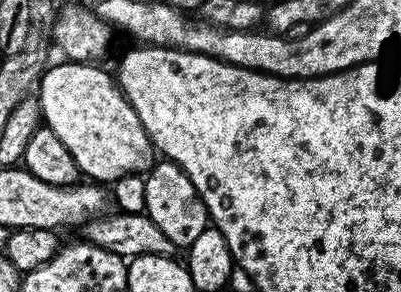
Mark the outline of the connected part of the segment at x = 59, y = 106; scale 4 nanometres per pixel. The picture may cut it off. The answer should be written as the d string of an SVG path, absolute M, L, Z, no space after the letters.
M93 62L61 63L65 64L46 67L40 78L41 118L44 127L55 130L59 142L71 150L78 173L93 182L148 173L155 163L154 146L116 79Z

